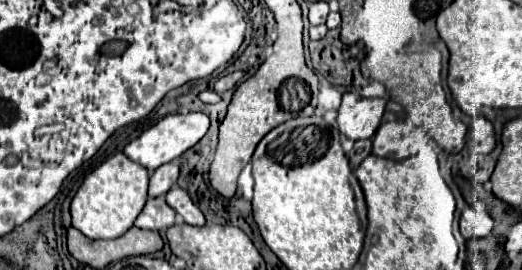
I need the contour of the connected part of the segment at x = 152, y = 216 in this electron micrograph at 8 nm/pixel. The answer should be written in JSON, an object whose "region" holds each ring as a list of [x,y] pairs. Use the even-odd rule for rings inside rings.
{"region":[[[159,196],[159,198],[149,198],[147,200],[145,208],[141,210],[141,214],[135,220],[135,226],[160,232],[163,240],[167,241],[165,233],[173,222],[175,222],[175,212],[171,212],[165,198]]]}

